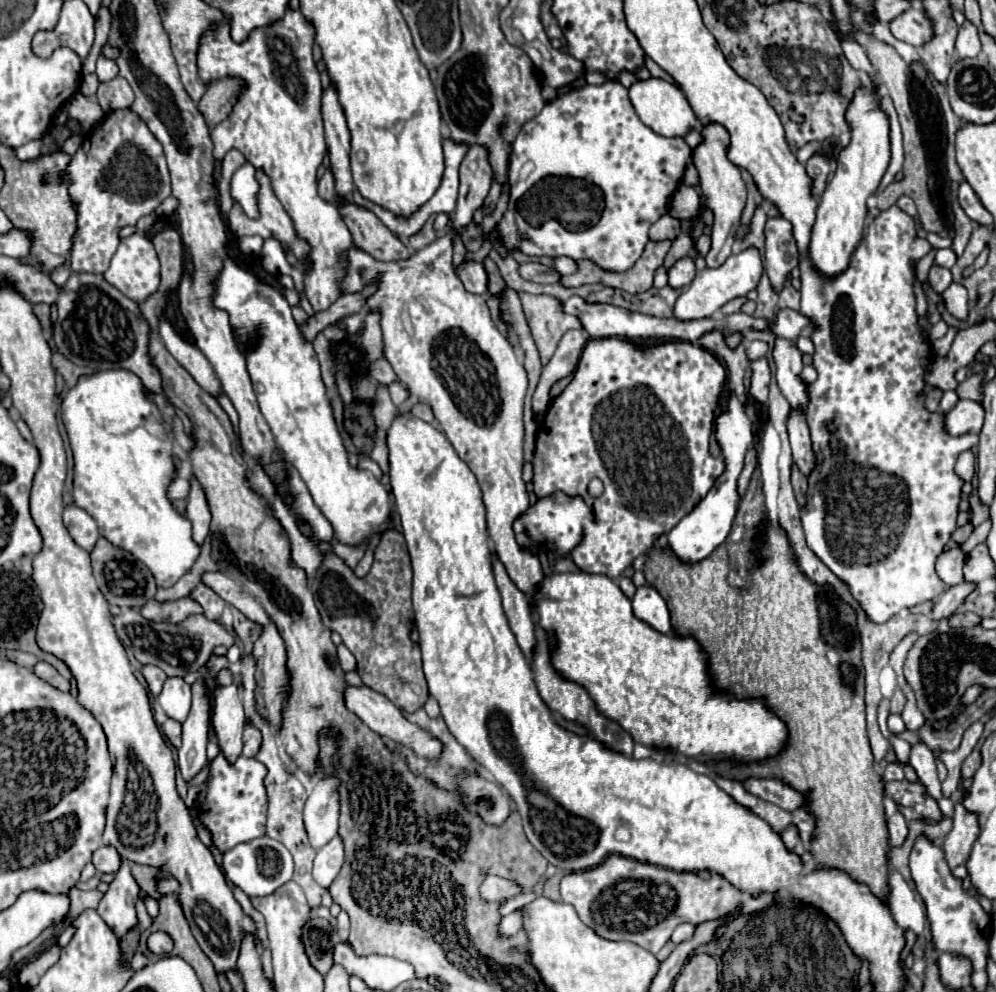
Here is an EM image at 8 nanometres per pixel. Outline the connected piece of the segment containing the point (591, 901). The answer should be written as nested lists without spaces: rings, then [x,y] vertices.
[[[618,854],[608,856],[592,870],[564,876],[560,890],[562,900],[572,902],[580,920],[598,936],[614,942],[634,942],[652,954],[670,940],[670,934],[678,924],[712,920],[730,912],[742,900],[742,892],[720,874],[712,874],[704,880],[696,872],[676,872]]]

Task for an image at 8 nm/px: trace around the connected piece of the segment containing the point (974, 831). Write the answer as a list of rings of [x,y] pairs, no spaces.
[[[960,802],[954,806],[954,828],[944,840],[944,858],[950,866],[950,872],[954,878],[964,880],[966,878],[966,860],[972,850],[972,842],[978,838],[980,830],[976,826],[976,818],[964,810]]]

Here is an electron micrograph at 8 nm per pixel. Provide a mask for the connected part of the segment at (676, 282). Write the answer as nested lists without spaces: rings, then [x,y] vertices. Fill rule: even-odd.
[[[686,256],[686,258],[678,260],[670,268],[670,272],[668,272],[668,286],[674,288],[674,290],[682,290],[682,288],[686,288],[692,282],[694,276],[696,276],[694,260],[690,256]]]

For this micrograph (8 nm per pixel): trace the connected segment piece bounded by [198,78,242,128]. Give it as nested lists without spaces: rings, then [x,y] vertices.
[[[226,78],[224,82],[214,82],[208,86],[202,100],[198,102],[198,110],[204,116],[208,128],[216,126],[228,116],[228,110],[232,110],[232,102],[236,100],[240,86],[240,80],[234,78]]]

